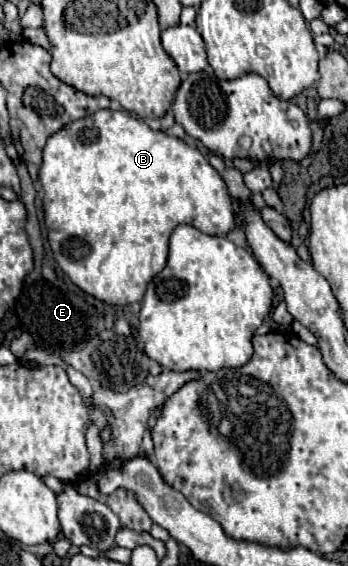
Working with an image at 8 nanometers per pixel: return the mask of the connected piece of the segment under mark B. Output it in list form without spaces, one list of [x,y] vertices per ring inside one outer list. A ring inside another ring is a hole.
[[[99,110],[93,116],[85,116],[79,118],[67,126],[63,126],[59,132],[55,132],[45,148],[43,148],[43,164],[39,170],[39,180],[43,186],[43,206],[45,206],[45,224],[49,230],[49,244],[51,250],[55,254],[57,264],[61,266],[61,270],[87,294],[95,296],[97,300],[103,300],[107,304],[119,304],[119,306],[127,306],[133,302],[141,302],[143,300],[143,292],[147,288],[147,284],[151,282],[151,278],[155,274],[159,274],[167,262],[167,248],[169,248],[169,236],[173,232],[175,226],[179,224],[191,224],[199,230],[203,230],[205,234],[215,234],[215,236],[223,236],[229,230],[235,228],[235,210],[233,210],[233,200],[227,192],[227,186],[223,182],[223,178],[219,176],[219,172],[207,162],[207,158],[199,152],[197,146],[189,146],[187,142],[169,136],[161,130],[153,130],[149,128],[145,122],[141,122],[139,118],[131,116],[125,110]]]

